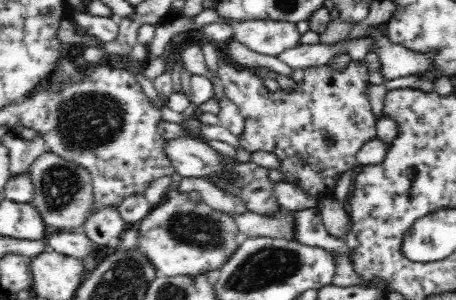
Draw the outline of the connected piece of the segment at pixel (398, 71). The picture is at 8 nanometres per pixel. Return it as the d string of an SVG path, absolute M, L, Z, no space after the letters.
M371 25L368 32L368 37L380 47L374 55L380 58L386 81L422 73L423 70L431 68L427 56L415 56L414 52L408 51L400 44L391 44L382 32L376 30L376 25Z

